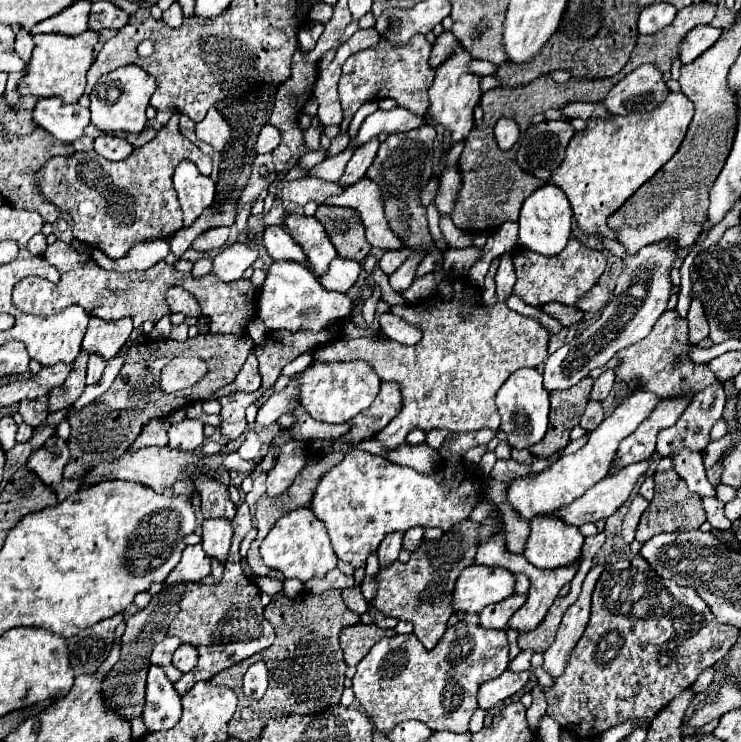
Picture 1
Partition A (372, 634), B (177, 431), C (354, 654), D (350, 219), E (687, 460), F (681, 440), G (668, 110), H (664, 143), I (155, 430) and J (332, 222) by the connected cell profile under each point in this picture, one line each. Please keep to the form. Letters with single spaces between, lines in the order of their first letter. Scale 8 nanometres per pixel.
A C
B
D J
E
F
G H
I

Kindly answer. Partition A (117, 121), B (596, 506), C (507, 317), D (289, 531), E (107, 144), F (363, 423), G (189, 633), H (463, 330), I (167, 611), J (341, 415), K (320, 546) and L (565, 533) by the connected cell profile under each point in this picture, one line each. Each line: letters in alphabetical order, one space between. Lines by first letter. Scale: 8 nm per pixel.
A
B
C H
D K
E
F
G
I
J
L

